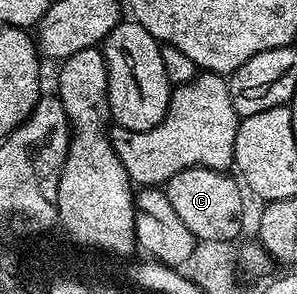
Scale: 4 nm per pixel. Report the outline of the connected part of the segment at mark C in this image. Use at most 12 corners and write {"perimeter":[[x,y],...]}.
{"perimeter":[[192,166],[163,189],[198,242],[233,242],[243,190],[232,173]]}

